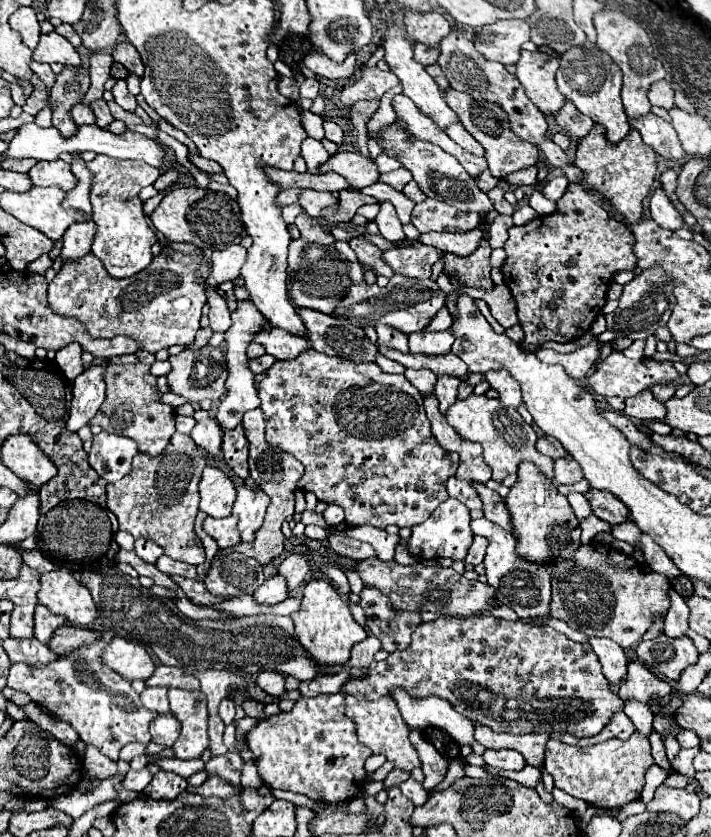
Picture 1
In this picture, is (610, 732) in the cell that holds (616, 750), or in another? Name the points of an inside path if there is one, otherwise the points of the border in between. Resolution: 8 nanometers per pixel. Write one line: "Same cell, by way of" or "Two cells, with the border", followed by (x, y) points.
Two cells, with the border (551, 739), (580, 747), (591, 747), (592, 745), (615, 738), (627, 741), (636, 732)

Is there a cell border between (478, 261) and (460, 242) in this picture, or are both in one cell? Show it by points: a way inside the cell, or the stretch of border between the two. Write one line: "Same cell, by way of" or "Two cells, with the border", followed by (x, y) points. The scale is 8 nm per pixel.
Two cells, with the border (445, 252), (450, 252), (460, 257), (467, 257), (478, 249), (480, 243), (486, 237)

